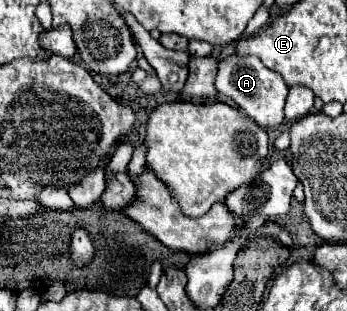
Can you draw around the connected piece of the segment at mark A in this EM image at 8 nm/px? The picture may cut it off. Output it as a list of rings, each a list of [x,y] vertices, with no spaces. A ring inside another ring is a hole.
[[[227,56],[219,62],[217,70],[217,80],[215,88],[219,94],[231,98],[241,112],[245,112],[249,118],[253,118],[261,128],[275,128],[281,126],[285,116],[283,116],[283,106],[289,94],[287,84],[283,82],[281,74],[275,74],[273,70],[267,70],[259,58],[255,56]]]

